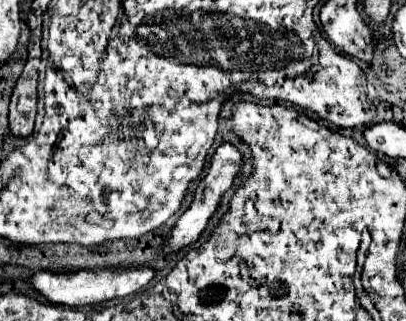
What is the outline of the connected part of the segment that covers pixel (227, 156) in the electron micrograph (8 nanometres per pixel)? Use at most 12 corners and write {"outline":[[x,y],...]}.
{"outline":[[215,149],[189,209],[177,219],[161,253],[195,243],[219,197],[231,187],[241,153]]}

